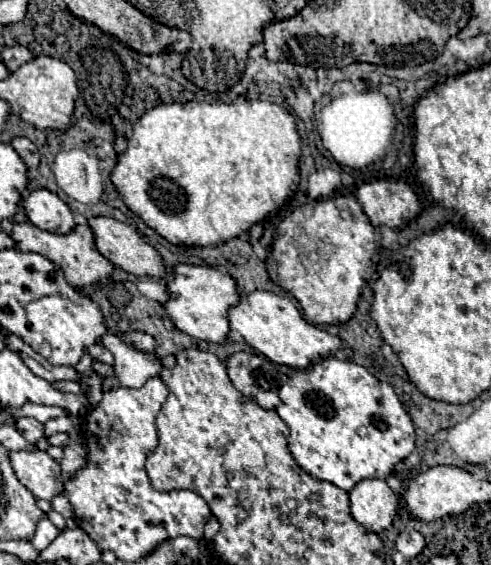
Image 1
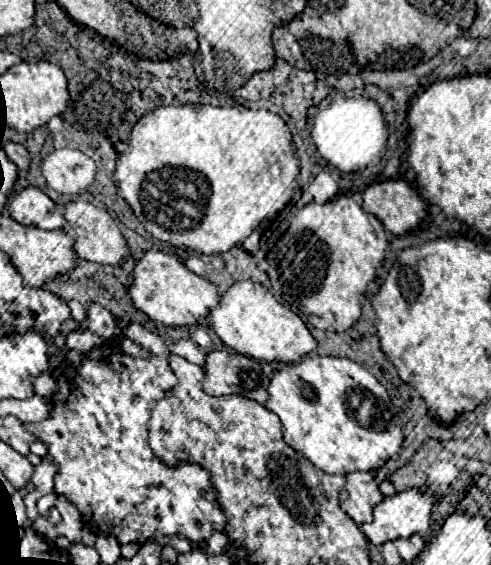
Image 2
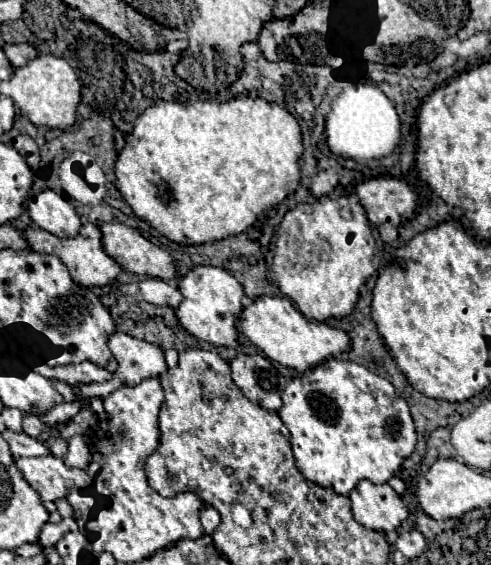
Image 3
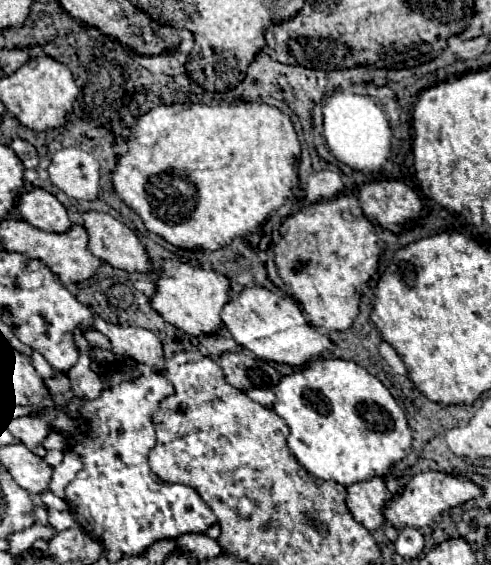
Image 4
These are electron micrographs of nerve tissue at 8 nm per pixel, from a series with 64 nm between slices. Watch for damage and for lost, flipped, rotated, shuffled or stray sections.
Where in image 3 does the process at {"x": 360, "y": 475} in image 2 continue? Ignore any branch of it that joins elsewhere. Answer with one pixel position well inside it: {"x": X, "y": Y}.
{"x": 378, "y": 507}

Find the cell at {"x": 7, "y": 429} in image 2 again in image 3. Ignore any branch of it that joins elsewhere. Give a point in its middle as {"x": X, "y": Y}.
{"x": 32, "y": 425}

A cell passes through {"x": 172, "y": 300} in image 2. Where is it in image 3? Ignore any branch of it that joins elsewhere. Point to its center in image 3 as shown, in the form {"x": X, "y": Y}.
{"x": 214, "y": 300}

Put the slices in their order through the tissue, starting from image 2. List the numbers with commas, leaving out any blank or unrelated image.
2, 4, 1, 3

